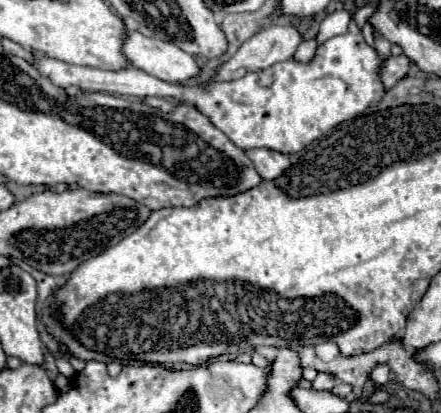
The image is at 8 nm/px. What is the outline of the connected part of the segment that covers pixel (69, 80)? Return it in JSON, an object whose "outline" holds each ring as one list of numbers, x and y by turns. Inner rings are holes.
{"outline":[[355,22,349,24,347,34,329,38,323,46,319,46,315,58,309,64,299,64,291,58,267,68,265,72,251,72,241,80,225,84,215,82,207,86,185,86,159,80,133,66,119,70,101,70,91,66,65,64,61,60,51,60,45,56,39,56,35,60,35,68,43,76,49,76,53,84,61,88,77,86,89,92,109,92,137,98,175,98,181,104,191,104,193,108,197,108,239,148,269,148,281,154,295,154,303,150,313,140,327,136,337,124,357,118,369,106,377,104,385,94,385,88,377,76,379,66,381,60,377,58,375,48,365,44,363,34,355,26],[259,74,271,74,271,84,261,86]]}

